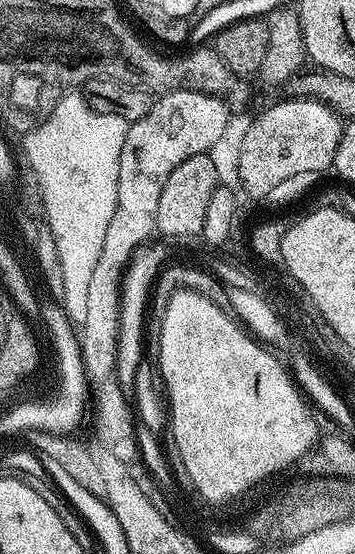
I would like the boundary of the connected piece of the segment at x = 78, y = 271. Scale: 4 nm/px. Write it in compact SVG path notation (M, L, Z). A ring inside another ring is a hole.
M70 91L47 115L47 119L24 134L25 157L38 179L46 207L46 219L54 235L61 264L63 308L73 325L81 325L87 311L91 271L107 239L107 227L117 206L119 151L130 122L119 115L103 115L87 107L80 92Z

